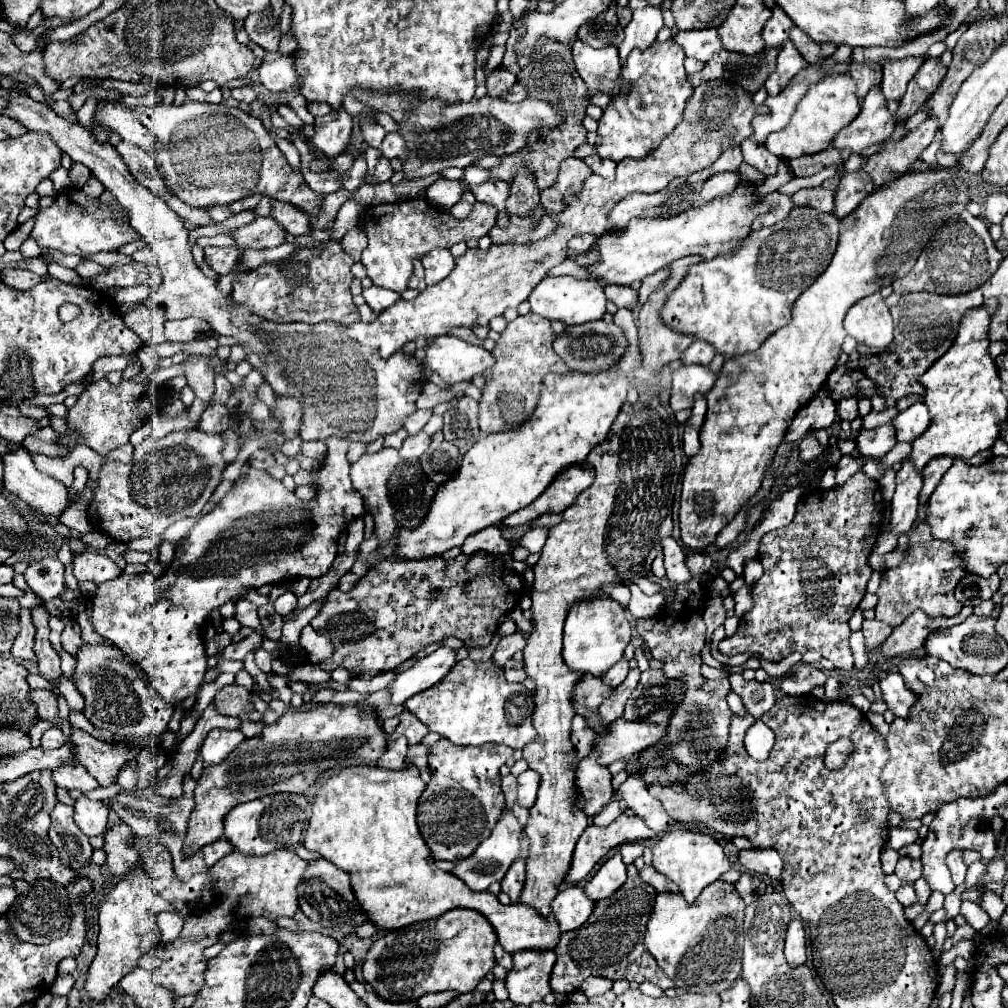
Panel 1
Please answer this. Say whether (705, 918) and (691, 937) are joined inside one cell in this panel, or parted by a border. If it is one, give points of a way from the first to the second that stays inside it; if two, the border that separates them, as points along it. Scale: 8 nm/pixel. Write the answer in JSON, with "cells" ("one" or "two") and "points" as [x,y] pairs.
{"cells":"one","points":[[699,928]]}

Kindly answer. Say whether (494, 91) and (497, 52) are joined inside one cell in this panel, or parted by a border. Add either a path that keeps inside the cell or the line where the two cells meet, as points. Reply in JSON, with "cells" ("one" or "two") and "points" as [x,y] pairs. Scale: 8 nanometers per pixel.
{"cells":"two","points":[[487,77],[489,77],[489,75],[491,75],[491,73],[493,73],[493,71],[497,69],[497,67],[502,66]]}

